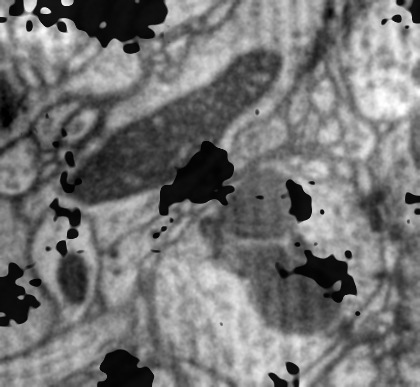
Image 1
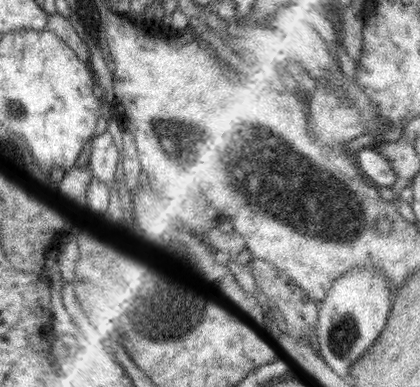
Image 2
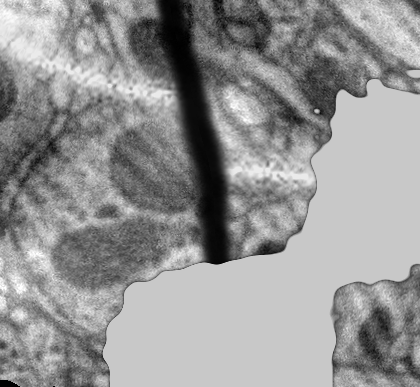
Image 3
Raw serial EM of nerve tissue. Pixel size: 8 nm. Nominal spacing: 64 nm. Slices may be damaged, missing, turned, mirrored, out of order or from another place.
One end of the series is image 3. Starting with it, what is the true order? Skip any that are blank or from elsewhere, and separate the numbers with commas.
3, 1, 2

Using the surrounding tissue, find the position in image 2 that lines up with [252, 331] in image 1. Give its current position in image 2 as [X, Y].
[200, 337]

